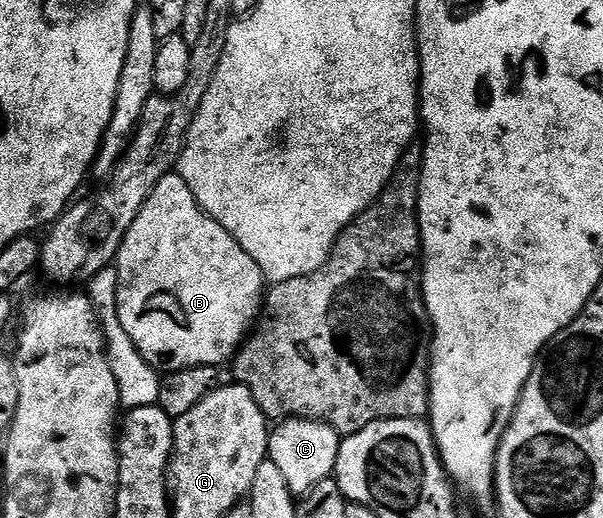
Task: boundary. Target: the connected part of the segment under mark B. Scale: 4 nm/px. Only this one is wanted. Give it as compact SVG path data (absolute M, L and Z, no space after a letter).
M177 173L165 176L145 201L137 221L129 225L117 260L117 313L133 345L160 373L190 367L219 367L243 346L261 314L265 280L257 261L237 245L224 227L217 225L197 205L189 185Z

